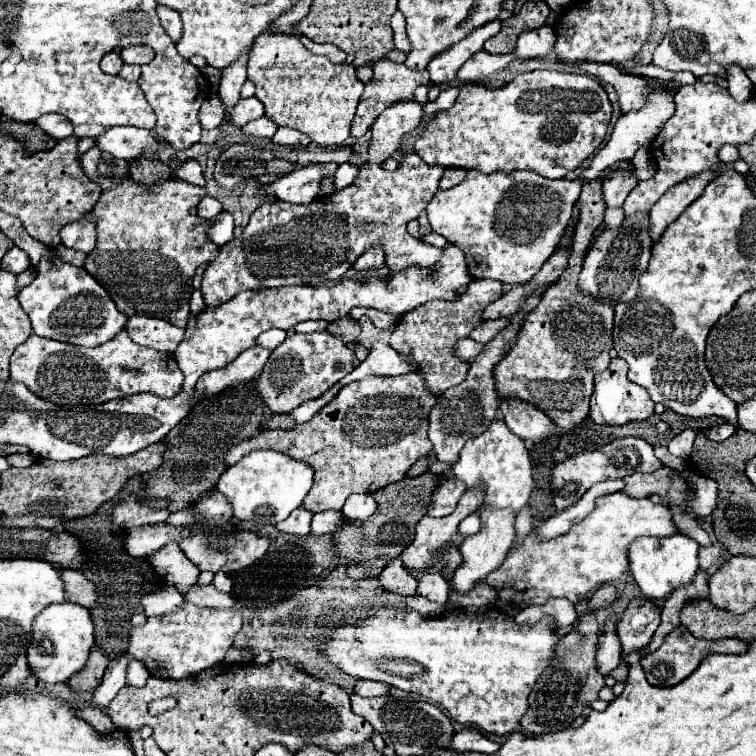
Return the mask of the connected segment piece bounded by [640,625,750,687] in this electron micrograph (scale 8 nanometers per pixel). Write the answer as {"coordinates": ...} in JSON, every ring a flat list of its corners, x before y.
{"coordinates":[[680,625,680,627,676,627,672,633,666,635,666,639,664,639,664,643,662,643,662,647,660,647,658,651,642,657,642,659,640,659,640,665,644,667,650,685,656,685,656,687,672,687,672,685,676,685,676,683,684,681,692,671,696,671,708,651,710,651,710,653,730,653,730,655,736,653,736,655,738,655,738,653,744,653,744,651,748,649,748,645,750,645,748,641,740,641,740,639,736,639,736,637,712,639,712,641,708,641,708,639,698,639,698,637,694,637,684,625]]}

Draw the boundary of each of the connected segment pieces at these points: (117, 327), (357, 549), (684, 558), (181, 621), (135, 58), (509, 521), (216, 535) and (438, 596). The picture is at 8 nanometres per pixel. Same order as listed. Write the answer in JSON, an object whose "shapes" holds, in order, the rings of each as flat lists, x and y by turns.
{"shapes":[[[56,257,44,259,40,265,36,265,36,277,30,285,22,287,18,301,28,313,36,335,72,345,96,347,112,339,128,323,128,317,118,311,108,291,96,279,92,279,86,269,74,267]],[[424,473,418,477,404,477,398,483,390,483,378,491,378,509,366,521,344,521,344,525,334,533,332,543,342,559,350,563,364,563,370,559,396,559,414,537,416,523,426,515,426,507,436,489,436,475]],[[670,535,670,537,640,537,630,545,630,571,642,591,642,595,650,601,666,599,678,587,690,585,694,575,700,571,698,565,698,549,700,545,686,535]],[[192,603,180,605,180,609,168,617,148,617,142,627,134,627,130,633,128,653,142,661,154,677,162,679,186,679,210,669,224,661,226,651,232,645,236,633,236,621,242,619,238,611,200,609]],[[136,45,136,47,124,47,120,51,124,63,136,63,136,65,146,65,154,59,154,51,150,47,144,45]],[[484,513,482,519,482,531,478,535,466,537,466,541,460,545,460,553,462,553,462,563,458,565,458,569,452,575,452,591,456,593,468,593,470,589,474,589,478,583,482,583,492,571,496,571,512,541,514,541,514,517,512,513]],[[212,491,200,499,202,501,196,501,196,507,192,507,192,509,202,513,206,517,206,523,190,525,192,535,180,543,180,549,200,571,232,573,232,571,252,565,256,559,260,559,266,553,268,539,260,537,252,531,238,529,238,523,232,521,232,509,230,509,228,501,224,501,224,497,218,491]],[[424,573,418,581,416,591,428,597,430,601,436,601,438,605,446,605,450,595,450,583,440,573]]]}

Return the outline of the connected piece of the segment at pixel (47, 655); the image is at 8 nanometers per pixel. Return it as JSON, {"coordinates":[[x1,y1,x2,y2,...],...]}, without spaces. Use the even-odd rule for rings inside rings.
{"coordinates":[[64,601,48,605,40,617,36,617,32,641,28,645,28,665,32,673,44,683,66,683,74,673,78,673,88,661,88,653,94,645,94,625,90,611,82,605],[50,645,50,647,36,647]]}

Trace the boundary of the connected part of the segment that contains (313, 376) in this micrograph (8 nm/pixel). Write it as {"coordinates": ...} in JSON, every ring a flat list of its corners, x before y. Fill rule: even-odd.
{"coordinates":[[326,331,306,335,296,333,292,337,286,337,268,357,264,371,258,379,260,397,272,413,290,413,300,403,320,397,344,375,348,375,354,369,352,361,354,361,352,349]]}

